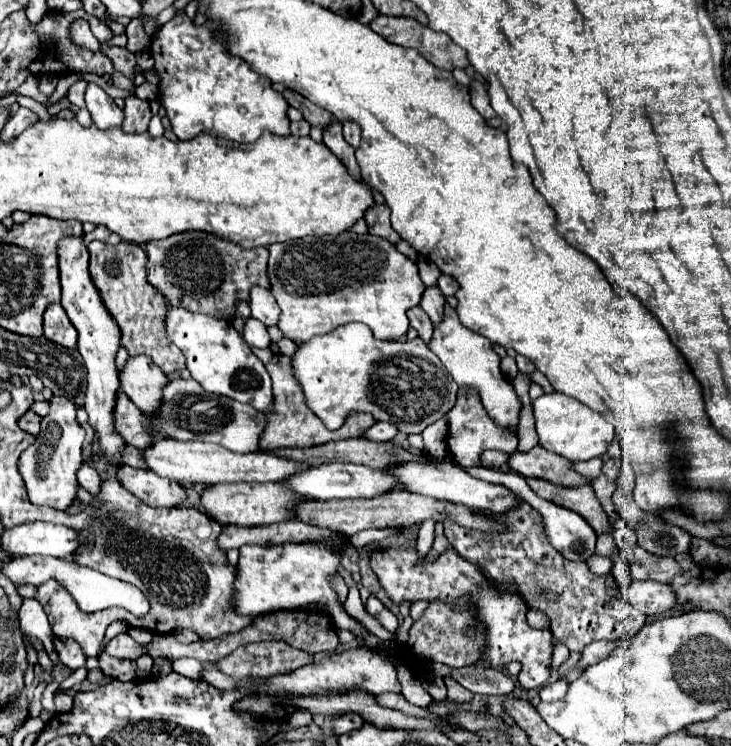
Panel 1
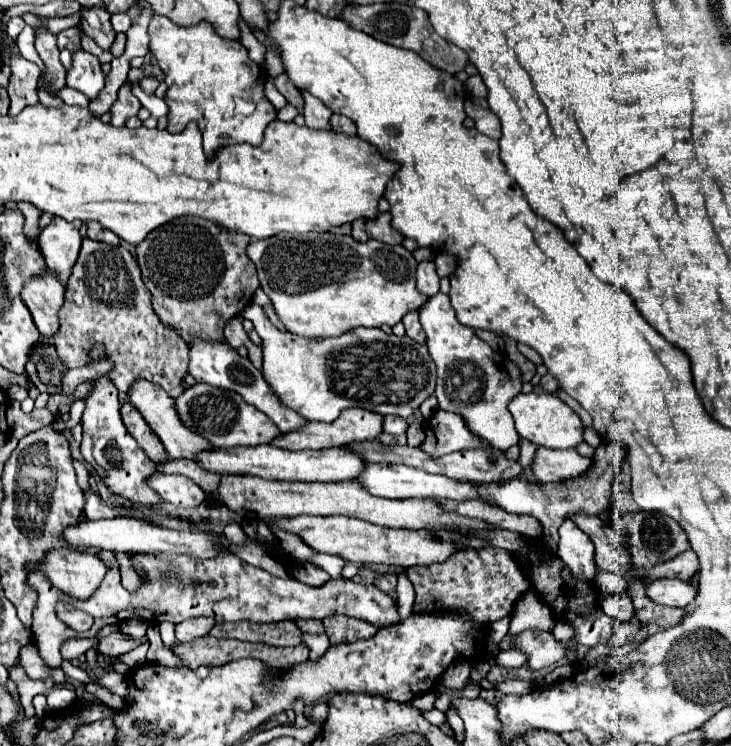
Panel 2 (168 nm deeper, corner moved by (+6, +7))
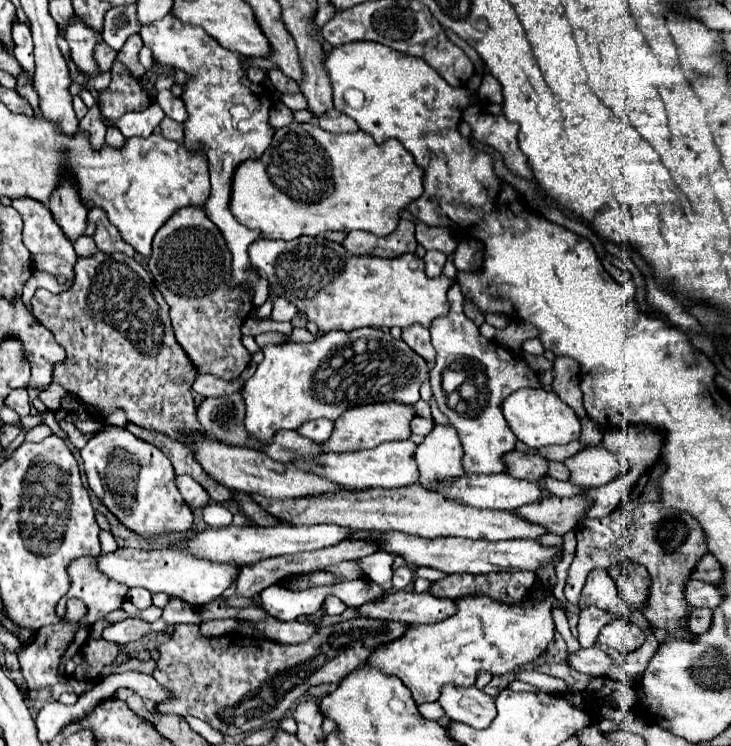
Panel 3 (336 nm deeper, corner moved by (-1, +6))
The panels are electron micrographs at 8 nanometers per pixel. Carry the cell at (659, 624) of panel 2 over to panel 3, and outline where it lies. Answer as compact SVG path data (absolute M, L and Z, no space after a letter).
M693 608L685 618L685 628L693 634L701 634L711 624L711 610L707 608Z

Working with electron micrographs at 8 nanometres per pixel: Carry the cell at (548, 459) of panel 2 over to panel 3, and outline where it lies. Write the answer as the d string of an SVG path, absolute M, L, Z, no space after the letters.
M603 446L583 448L563 462L571 474L569 482L575 486L591 488L613 480L619 472L625 472L625 464Z

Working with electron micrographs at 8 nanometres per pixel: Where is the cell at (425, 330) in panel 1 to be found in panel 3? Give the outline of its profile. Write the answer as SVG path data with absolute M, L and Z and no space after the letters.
M413 324L409 328L403 330L403 336L401 336L415 352L419 352L419 356L427 358L427 362L433 362L435 360L435 350L431 346L431 340L429 340L429 330L421 324Z

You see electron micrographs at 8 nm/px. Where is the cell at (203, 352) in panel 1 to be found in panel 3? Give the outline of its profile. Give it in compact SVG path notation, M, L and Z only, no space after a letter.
M311 420L311 422L305 422L297 428L297 434L309 438L309 440L315 440L315 442L323 442L327 440L327 436L331 436L331 430L333 430L333 422L331 420Z

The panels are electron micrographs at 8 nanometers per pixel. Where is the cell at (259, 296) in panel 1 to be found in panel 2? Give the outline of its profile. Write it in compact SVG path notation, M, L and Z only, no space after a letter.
M256 303L244 309L242 317L250 319L254 323L256 333L262 337L262 359L264 359L262 375L268 381L268 387L272 389L274 395L278 395L284 407L294 409L298 415L302 415L308 421L332 423L340 415L340 411L348 407L364 407L380 415L392 413L392 415L410 419L412 411L420 407L420 403L434 393L436 365L432 363L432 357L428 355L426 345L420 345L406 335L396 337L396 335L386 335L382 329L360 327L338 337L306 339L290 331L286 333L278 331L264 315L264 309Z

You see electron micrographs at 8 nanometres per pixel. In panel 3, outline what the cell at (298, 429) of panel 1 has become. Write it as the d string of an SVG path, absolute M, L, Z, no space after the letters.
M371 404L371 406L359 406L343 412L343 416L335 422L335 428L331 436L321 442L323 452L353 452L353 450L365 450L375 448L381 442L389 440L403 440L409 438L409 422L415 416L413 408L403 408L403 404Z

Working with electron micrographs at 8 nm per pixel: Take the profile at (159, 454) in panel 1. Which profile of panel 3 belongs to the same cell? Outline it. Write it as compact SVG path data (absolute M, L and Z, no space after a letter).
M397 440L397 442L383 442L371 450L359 450L359 452L347 452L347 454L319 454L315 458L299 458L291 466L311 472L319 478L325 478L333 484L341 484L353 490L361 488L399 488L399 486L411 486L419 478L417 464L413 460L415 456L415 444L411 440Z

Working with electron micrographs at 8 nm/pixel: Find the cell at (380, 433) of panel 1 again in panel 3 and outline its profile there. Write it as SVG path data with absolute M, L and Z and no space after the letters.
M415 416L415 418L411 420L411 432L413 432L413 434L423 434L423 436L427 436L427 434L431 432L431 428L433 428L433 420L425 420L425 418L419 418L419 416Z

